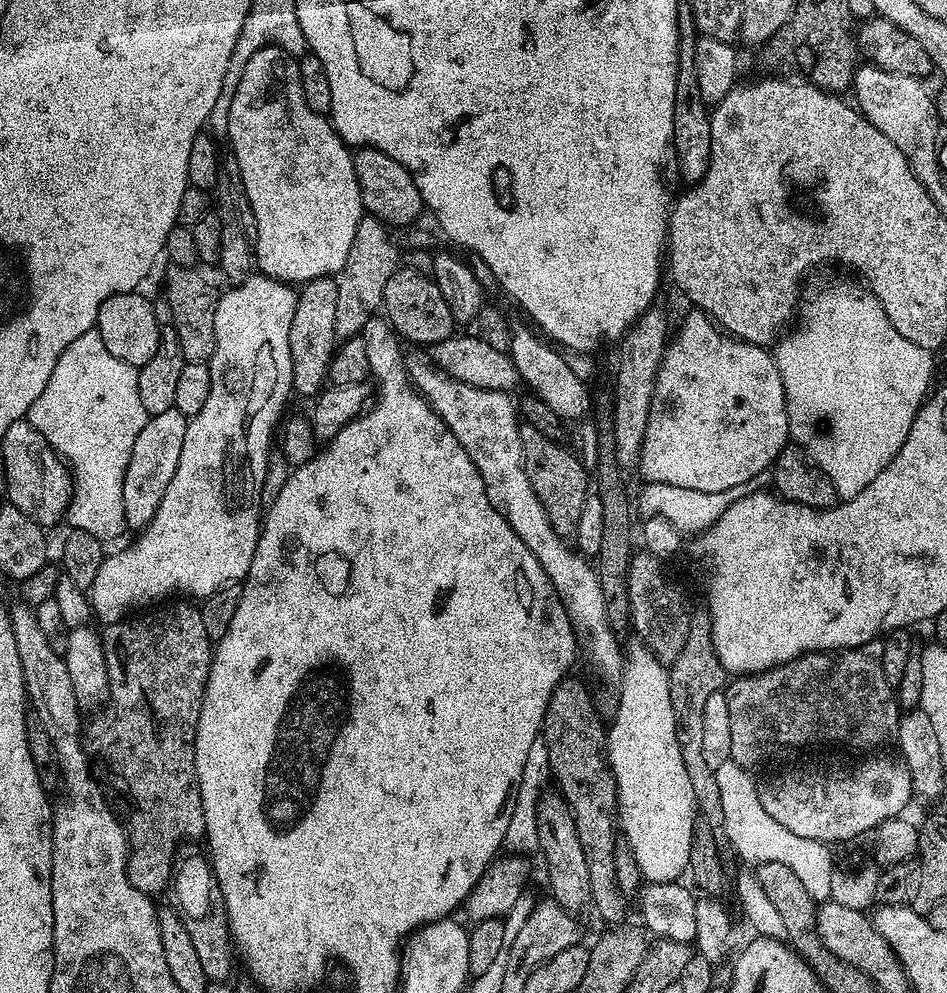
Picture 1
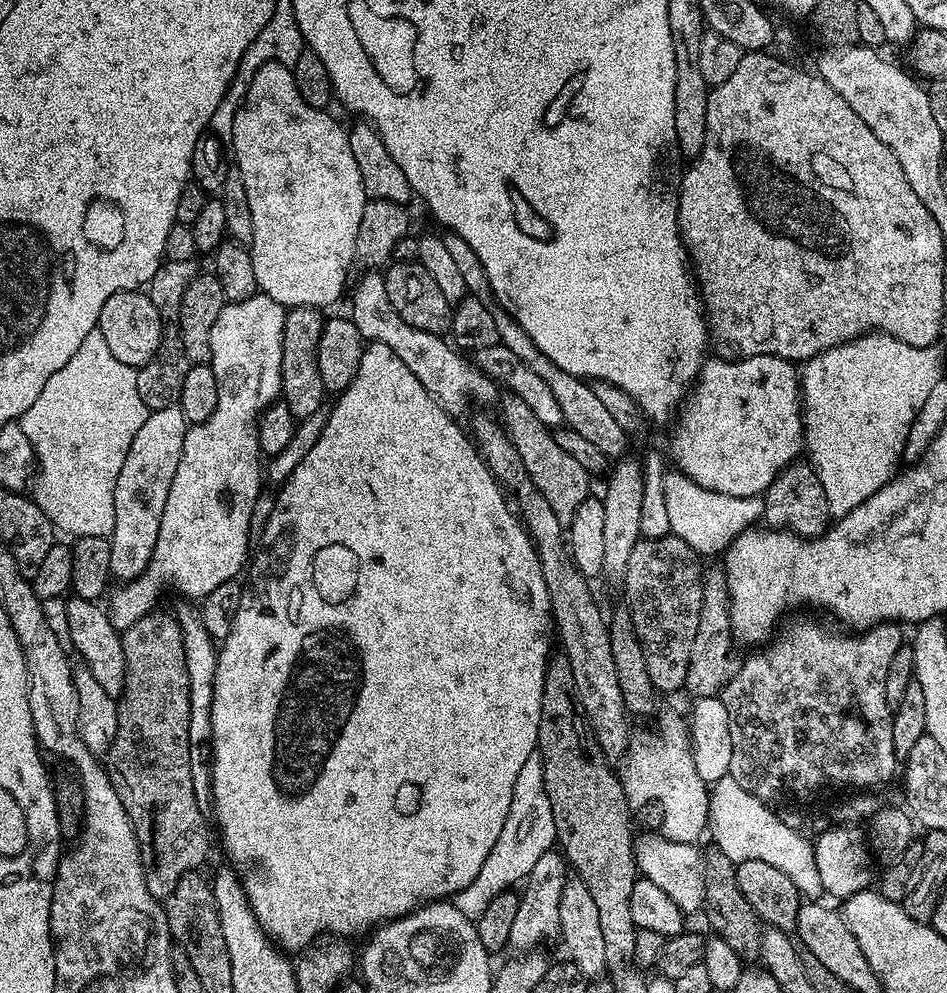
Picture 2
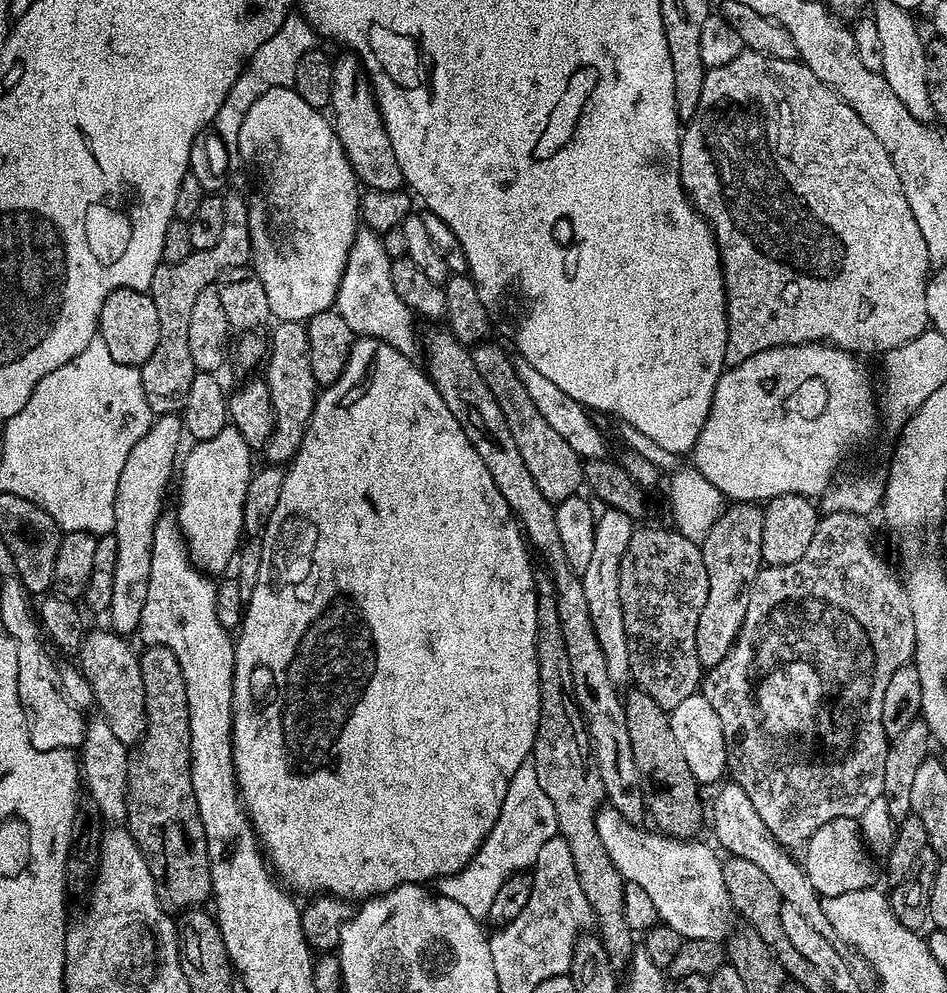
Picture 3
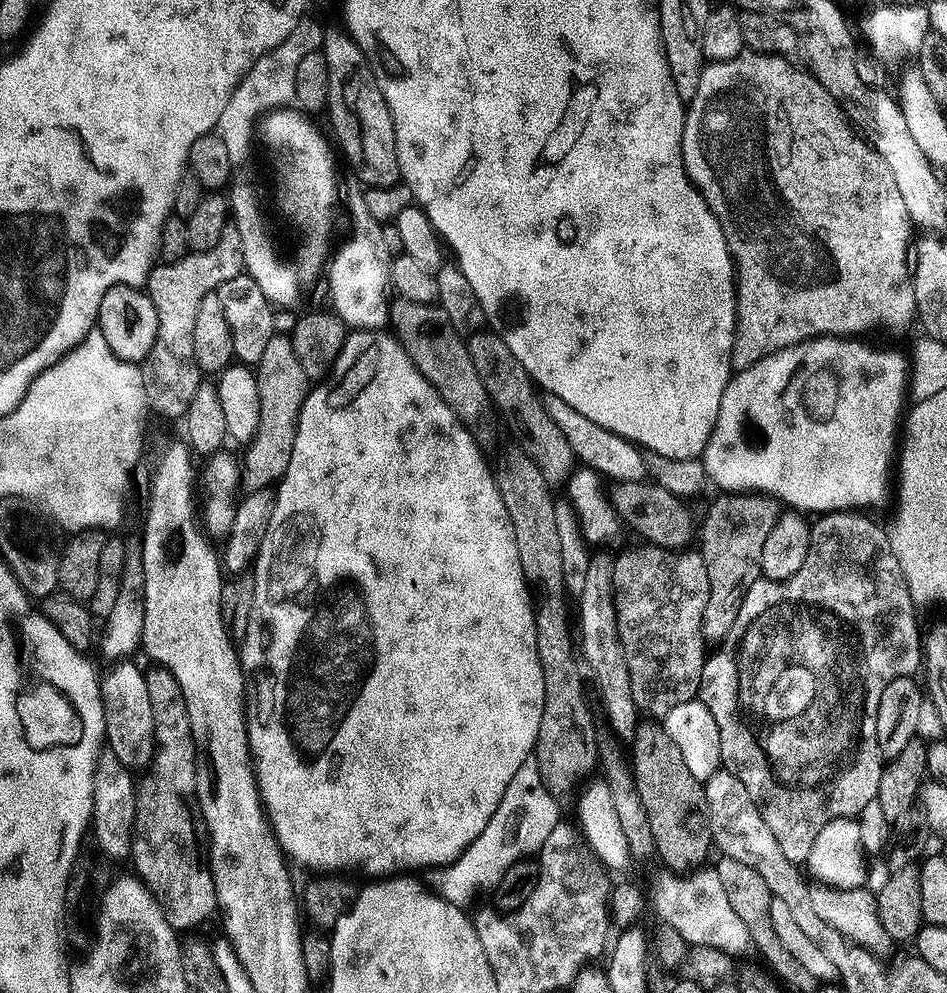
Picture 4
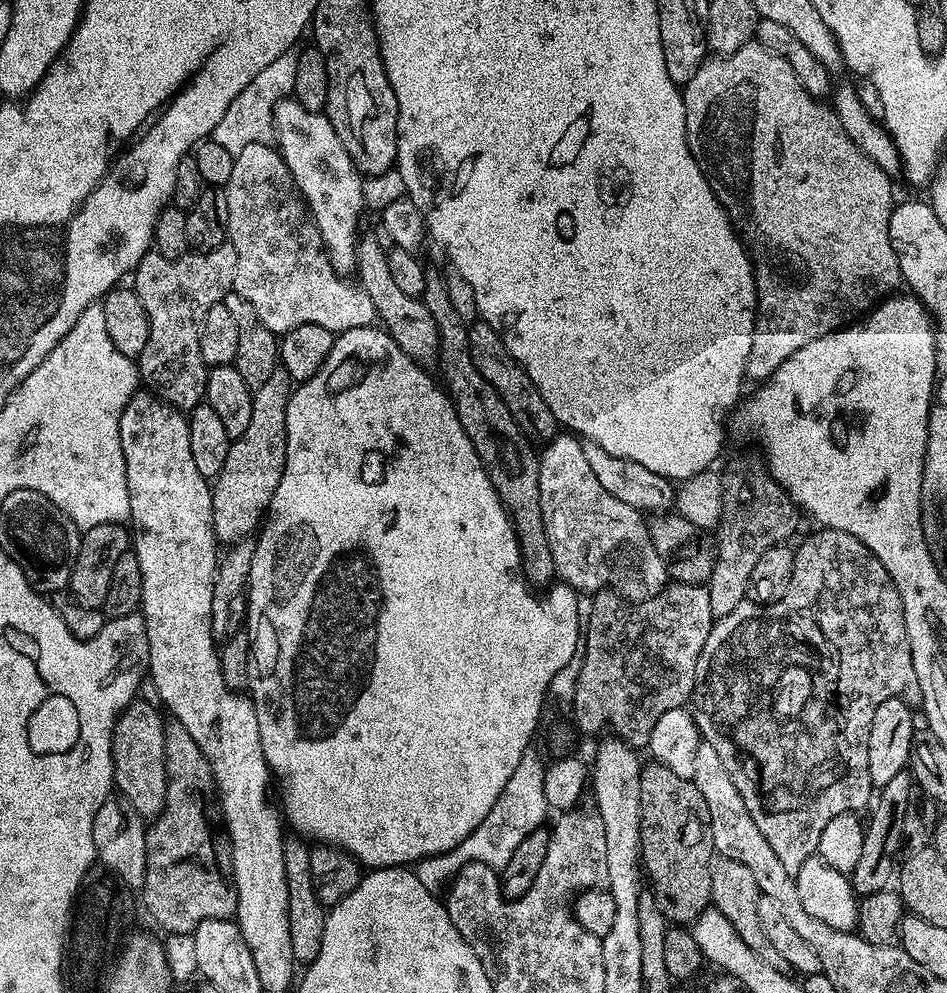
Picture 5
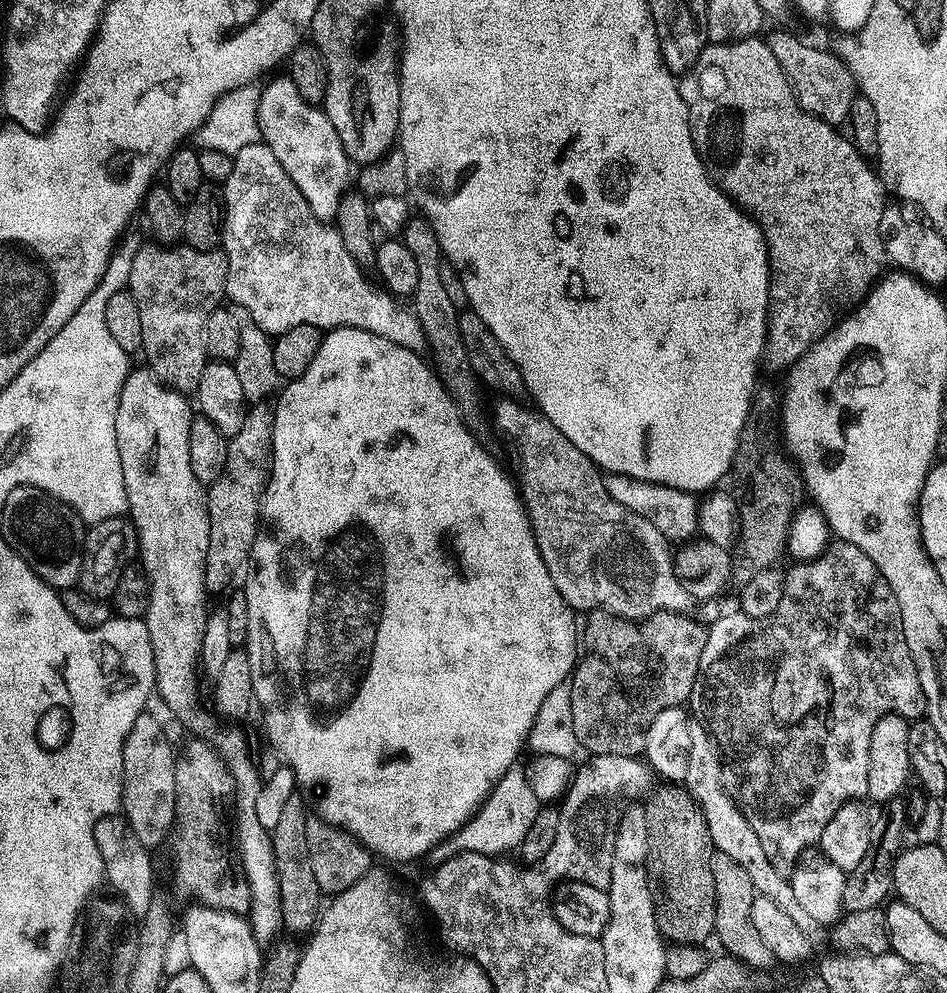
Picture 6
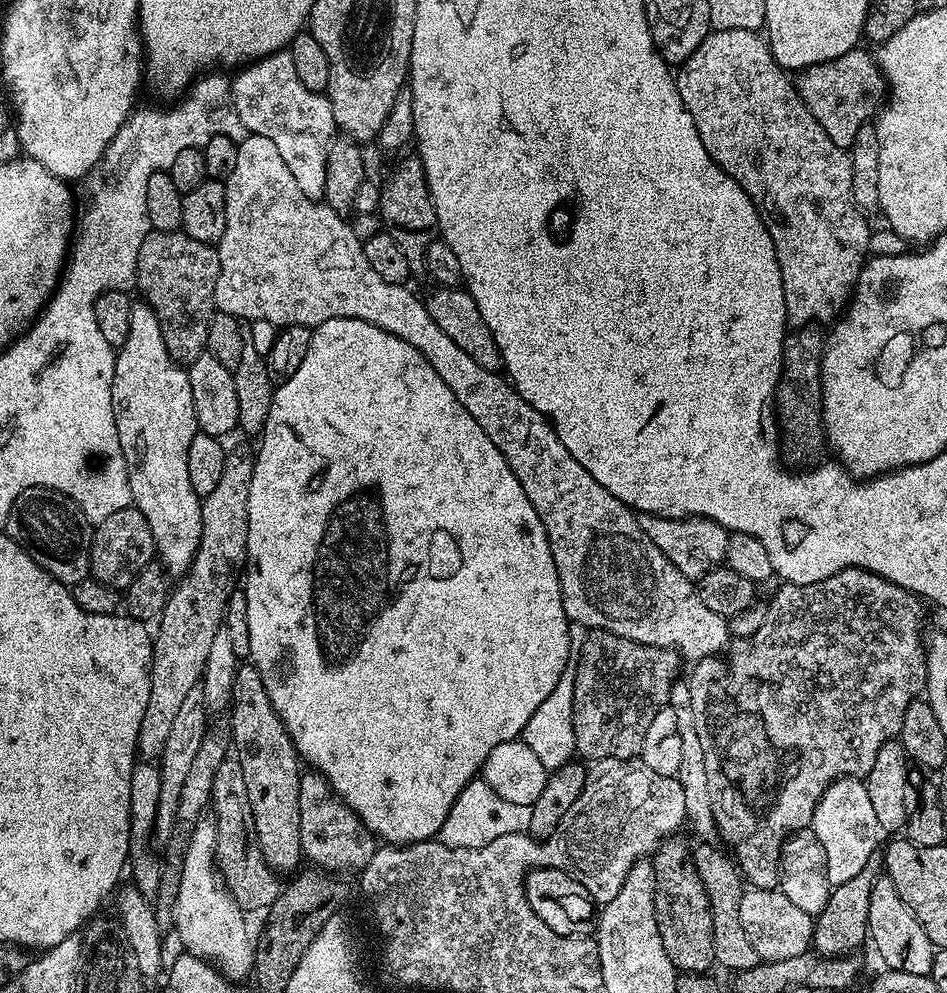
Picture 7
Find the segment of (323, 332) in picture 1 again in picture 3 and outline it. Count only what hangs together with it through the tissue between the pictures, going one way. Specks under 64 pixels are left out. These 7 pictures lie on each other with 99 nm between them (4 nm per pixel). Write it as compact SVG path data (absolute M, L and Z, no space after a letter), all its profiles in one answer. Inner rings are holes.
M281 320L279 322L273 323L271 325L272 328L272 337L267 337L266 340L266 361L268 360L268 365L265 366L264 372L262 372L262 379L266 381L268 384L268 390L270 392L270 406L273 410L273 427L272 433L270 434L270 438L266 443L264 443L264 447L262 449L262 455L265 456L267 463L269 465L285 465L288 461L291 461L292 457L295 456L296 451L302 446L302 438L306 434L306 426L310 422L310 418L312 417L312 411L314 410L314 406L316 405L316 398L318 395L318 385L316 383L316 379L314 378L314 370L310 370L310 354L308 353L308 329L305 327L303 323L299 320Z

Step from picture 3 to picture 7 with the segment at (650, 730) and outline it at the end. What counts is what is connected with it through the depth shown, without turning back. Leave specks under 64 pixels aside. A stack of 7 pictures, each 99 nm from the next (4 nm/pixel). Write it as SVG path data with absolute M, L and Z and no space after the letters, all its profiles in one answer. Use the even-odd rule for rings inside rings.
M672 836L665 839L652 856L654 908L659 938L666 956L676 970L707 973L713 967L713 924L707 892L695 867L690 864L690 848Z

